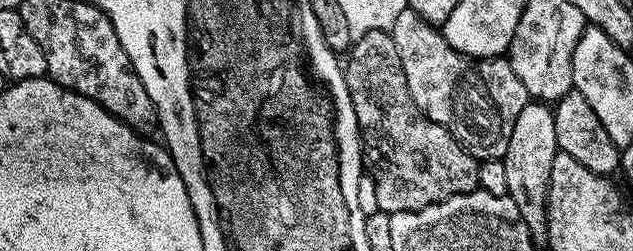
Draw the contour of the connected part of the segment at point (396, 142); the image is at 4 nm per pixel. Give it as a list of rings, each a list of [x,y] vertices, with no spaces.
[[[369,30],[352,43],[345,56],[345,83],[357,114],[365,168],[377,186],[380,212],[416,212],[430,204],[448,200],[450,196],[460,196],[479,188],[479,161],[453,139],[449,130],[433,122],[413,102],[405,82],[401,57],[397,55],[397,42],[393,42],[390,31]]]

